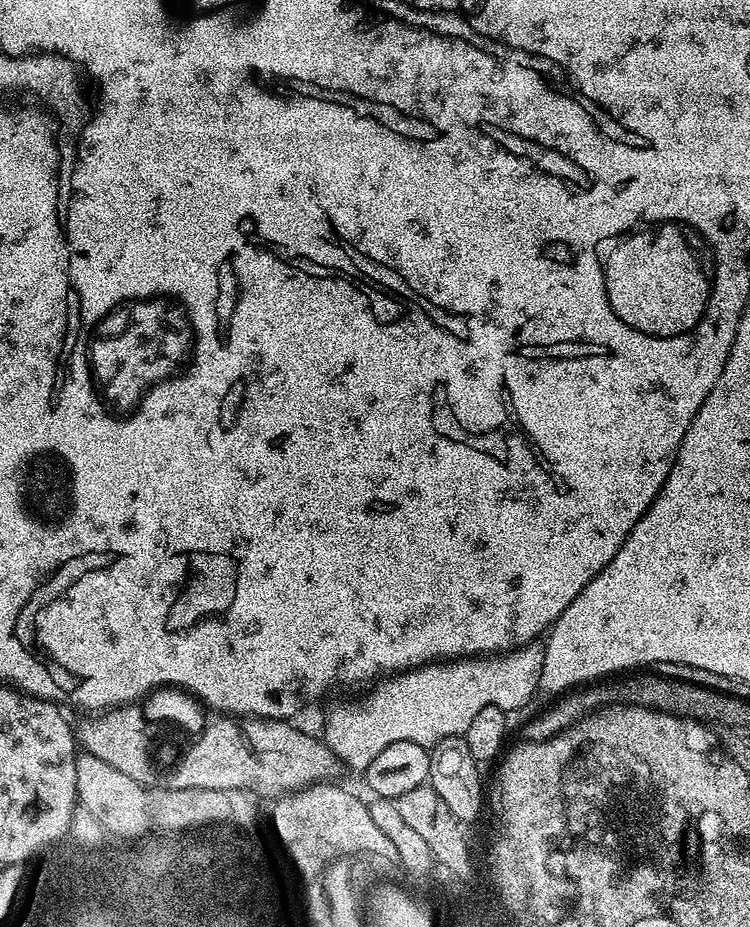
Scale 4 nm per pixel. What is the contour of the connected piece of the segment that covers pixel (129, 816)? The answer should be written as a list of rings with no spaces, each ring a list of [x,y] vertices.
[[[81,751],[76,758],[76,794],[84,798],[92,812],[100,816],[105,824],[117,829],[120,838],[143,838],[152,826],[149,808],[149,793],[144,793],[145,785],[139,780],[130,778],[130,774],[122,774],[110,763],[96,758],[94,754]]]

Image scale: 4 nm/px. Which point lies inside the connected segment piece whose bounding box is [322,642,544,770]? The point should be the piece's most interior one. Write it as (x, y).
(438, 700)

